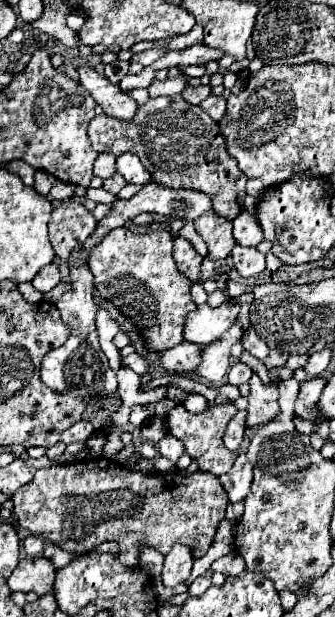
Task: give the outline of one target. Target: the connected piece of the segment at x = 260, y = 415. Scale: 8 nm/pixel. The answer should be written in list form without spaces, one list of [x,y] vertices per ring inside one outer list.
[[[257,374],[249,380],[251,392],[249,392],[249,404],[247,404],[247,424],[249,426],[261,426],[265,422],[271,422],[281,410],[277,404],[277,386],[265,386]]]

